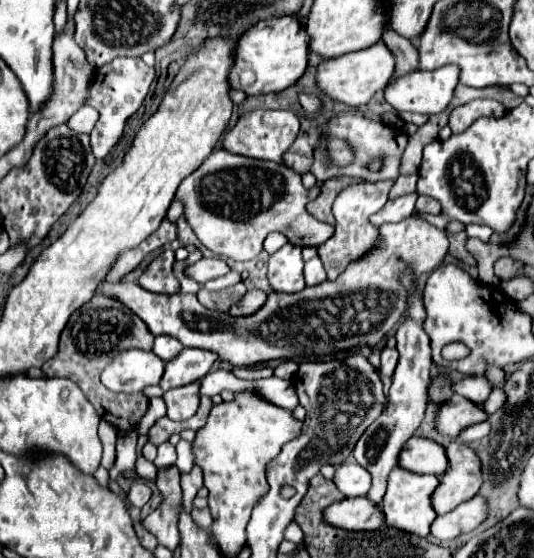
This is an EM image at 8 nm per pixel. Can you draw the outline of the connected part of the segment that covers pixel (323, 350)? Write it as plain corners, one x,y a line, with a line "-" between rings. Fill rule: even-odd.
417,215
405,217
399,223
387,223
379,233
385,243
375,247
361,261
351,263
335,281
305,287
299,293
271,291
265,305
247,317
231,317
229,313
207,309
195,295
157,295
127,281
103,283
101,291
133,309
153,335
175,337
185,347
211,349
219,361
227,361
233,367
271,359
319,359
357,343
369,343
373,347
385,339
405,311
405,289
397,281
403,265
411,265
415,275
431,273
443,263
449,249
445,231
439,231

